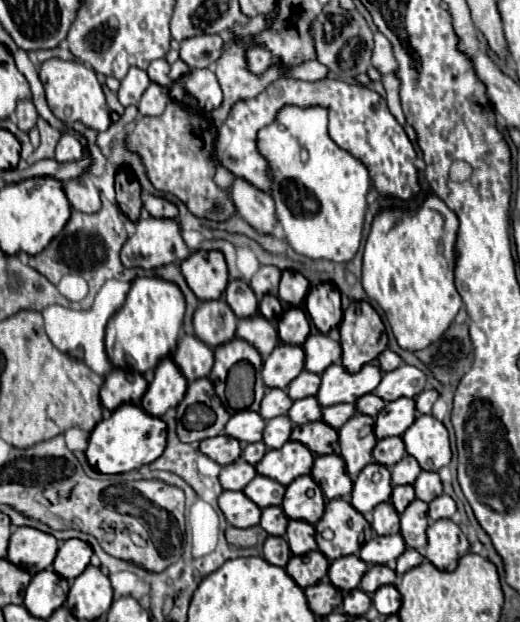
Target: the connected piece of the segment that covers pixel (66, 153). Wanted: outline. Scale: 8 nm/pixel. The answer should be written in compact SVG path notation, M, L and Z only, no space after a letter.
M62 133L62 139L56 145L56 161L70 163L70 161L80 161L80 157L82 157L82 143L74 135Z

